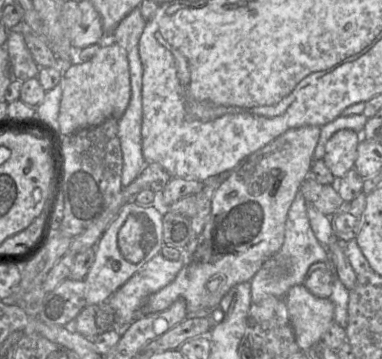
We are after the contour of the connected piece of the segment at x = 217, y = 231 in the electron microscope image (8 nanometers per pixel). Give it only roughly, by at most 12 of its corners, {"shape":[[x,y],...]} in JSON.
{"shape":[[289,129],[214,192],[173,282],[140,315],[184,299],[216,314],[282,247],[320,129]]}

